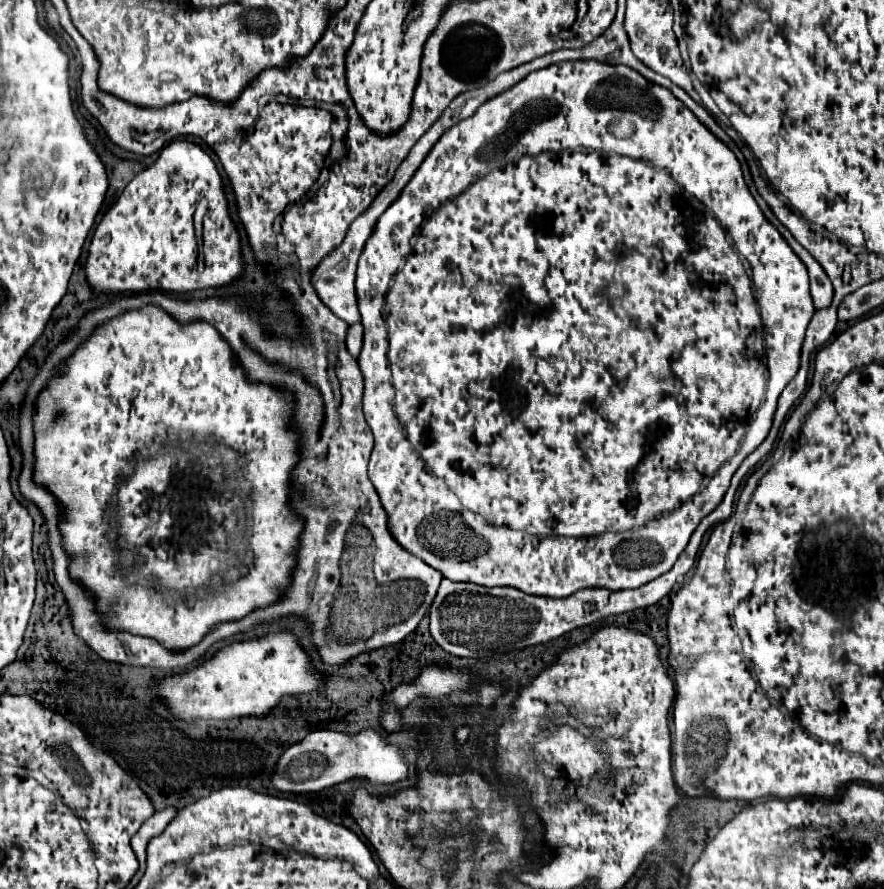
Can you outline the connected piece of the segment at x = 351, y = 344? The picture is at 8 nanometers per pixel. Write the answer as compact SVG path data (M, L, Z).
M351 324L347 330L347 338L345 338L345 346L347 352L357 358L357 352L361 350L361 324Z

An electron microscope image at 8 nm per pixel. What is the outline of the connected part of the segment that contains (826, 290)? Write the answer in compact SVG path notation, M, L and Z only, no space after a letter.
M819 264L819 270L811 270L809 272L809 280L811 280L811 296L813 296L813 304L815 308L825 308L831 304L831 280L825 274L825 270Z

